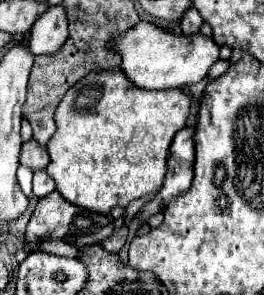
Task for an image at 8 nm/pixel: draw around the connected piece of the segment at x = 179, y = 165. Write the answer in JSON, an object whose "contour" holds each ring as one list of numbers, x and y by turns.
{"contour":[[190,125,176,133,176,137,170,145,168,173,164,177,164,187,140,211,142,219,148,219,150,215,160,213,168,201,172,201,176,195,188,191,192,177,194,177,194,127]]}

